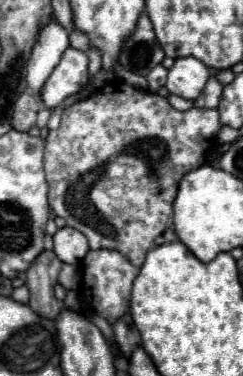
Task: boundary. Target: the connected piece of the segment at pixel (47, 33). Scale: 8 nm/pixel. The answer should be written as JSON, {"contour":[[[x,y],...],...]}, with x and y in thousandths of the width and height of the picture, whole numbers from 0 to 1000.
{"contour":[[[214,56],[173,72],[156,109],[132,130],[132,152],[115,162],[115,189],[107,189],[115,237],[140,258],[165,263],[165,242],[173,242],[173,226],[189,221],[189,205],[206,205],[206,194],[239,173],[280,120],[288,120],[280,82],[247,72],[239,56]]]}

